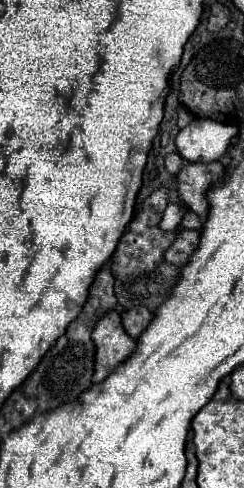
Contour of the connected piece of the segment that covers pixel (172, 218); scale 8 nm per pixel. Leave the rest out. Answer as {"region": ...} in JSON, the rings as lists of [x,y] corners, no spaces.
{"region":[[[169,204],[167,208],[165,208],[165,212],[163,212],[163,218],[161,218],[161,222],[159,222],[159,228],[163,230],[163,232],[175,232],[177,228],[179,228],[179,222],[181,222],[181,218],[183,218],[183,208],[179,206],[179,204]]]}

